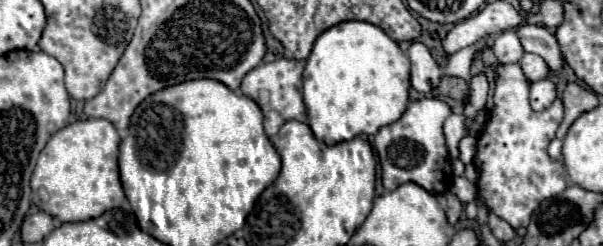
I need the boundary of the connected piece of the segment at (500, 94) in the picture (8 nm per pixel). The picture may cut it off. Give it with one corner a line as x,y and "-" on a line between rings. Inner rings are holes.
500,65
498,83
494,91
494,109
478,137
478,153
474,165
480,171
478,195
486,201
488,209
508,221
514,229
528,227
532,213
544,199
562,193
568,185
566,169
562,163
552,161
546,153
548,143
562,121
562,101
556,99
550,109
532,111
528,103
530,81
524,77
520,65

